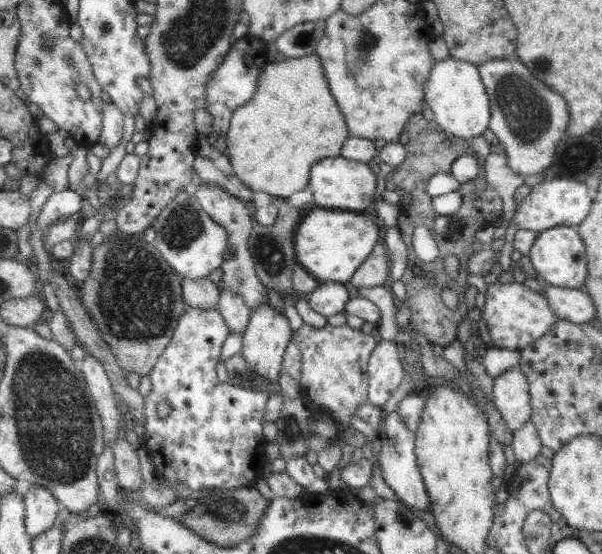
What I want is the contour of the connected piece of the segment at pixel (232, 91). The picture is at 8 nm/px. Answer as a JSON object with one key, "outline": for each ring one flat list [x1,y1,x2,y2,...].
{"outline":[[249,34,233,41,223,63,207,79,204,109,213,116,213,134,226,136,230,129,233,111,236,111,237,107,246,105,253,98,259,72,270,61,267,45,269,44]]}

